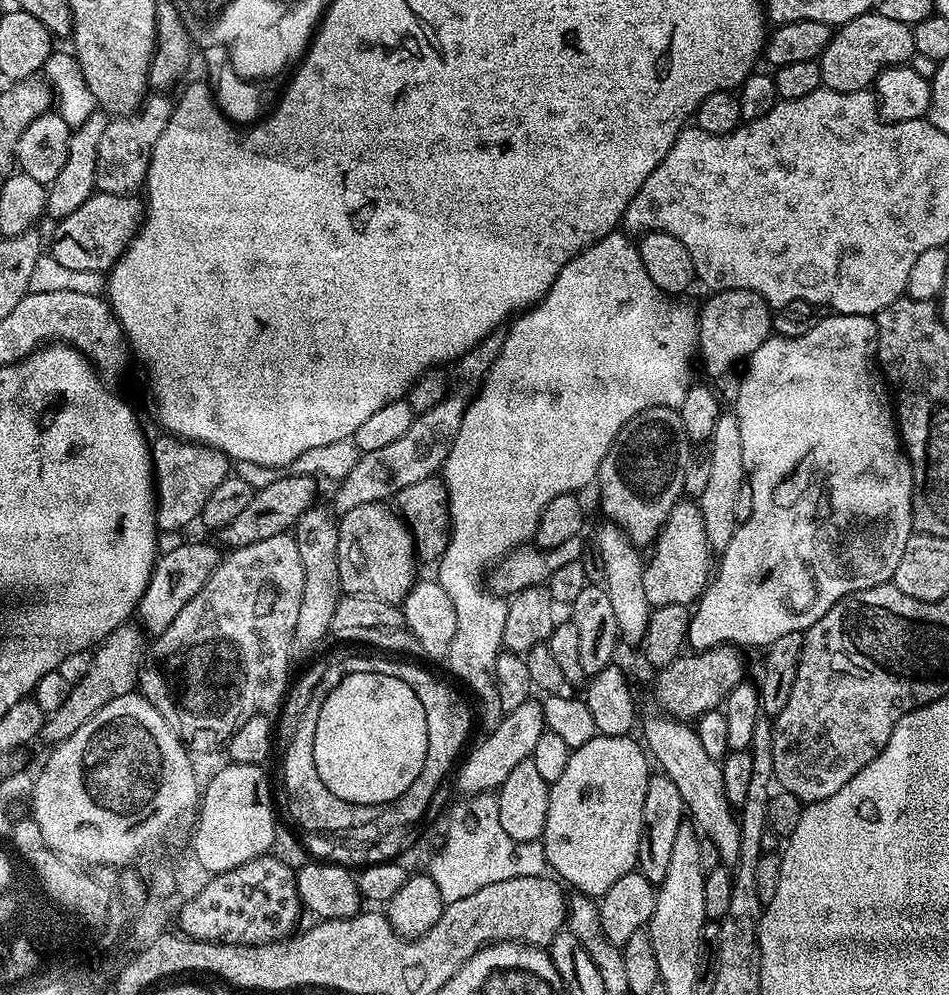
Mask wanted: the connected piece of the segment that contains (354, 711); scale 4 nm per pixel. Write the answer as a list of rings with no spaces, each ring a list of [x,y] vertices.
[[[350,673],[329,690],[328,696],[322,702],[321,714],[318,715],[318,726],[314,733],[314,766],[318,766],[318,778],[322,778],[322,782],[326,782],[326,790],[338,794],[338,798],[342,798],[346,802],[385,806],[399,798],[404,791],[409,789],[414,778],[418,777],[426,757],[426,744],[425,711],[422,704],[418,702],[418,698],[415,697],[414,691],[406,682],[398,677],[380,673]]]

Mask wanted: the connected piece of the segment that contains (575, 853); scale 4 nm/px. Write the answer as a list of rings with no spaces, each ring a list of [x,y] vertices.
[[[598,734],[581,748],[572,749],[572,757],[566,762],[562,778],[550,785],[550,806],[542,837],[548,866],[569,889],[582,892],[585,896],[601,898],[618,878],[630,874],[636,868],[638,842],[642,834],[642,802],[646,802],[650,757],[641,741],[632,739],[631,735]]]

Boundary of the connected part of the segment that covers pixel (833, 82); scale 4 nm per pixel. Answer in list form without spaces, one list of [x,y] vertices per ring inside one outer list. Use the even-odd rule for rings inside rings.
[[[873,10],[854,18],[850,22],[839,25],[833,31],[826,50],[820,55],[820,82],[823,87],[839,92],[863,92],[871,89],[876,83],[878,74],[896,64],[908,64],[916,56],[914,34],[912,28],[902,22],[894,22],[890,18],[882,18],[879,10]]]

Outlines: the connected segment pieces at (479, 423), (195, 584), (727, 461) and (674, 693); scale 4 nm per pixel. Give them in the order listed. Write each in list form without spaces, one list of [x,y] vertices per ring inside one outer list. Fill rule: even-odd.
[[[617,230],[606,234],[601,240],[596,240],[591,246],[576,255],[573,260],[566,262],[566,266],[562,266],[558,278],[550,286],[544,299],[511,321],[500,357],[485,374],[484,383],[480,385],[478,395],[465,407],[462,426],[450,446],[450,454],[445,458],[442,469],[442,479],[448,490],[450,535],[446,550],[438,561],[438,567],[440,567],[438,581],[447,594],[450,594],[454,610],[457,611],[457,633],[454,634],[454,642],[496,644],[499,648],[504,648],[508,600],[490,590],[486,583],[486,569],[493,562],[503,560],[513,548],[527,545],[535,537],[538,522],[544,511],[552,505],[554,498],[567,492],[579,493],[581,491],[579,488],[584,488],[591,480],[593,483],[597,479],[602,458],[606,458],[614,438],[620,433],[622,426],[626,426],[626,422],[630,422],[630,418],[634,418],[642,410],[653,408],[656,404],[676,408],[682,402],[686,390],[692,387],[694,383],[692,359],[695,356],[697,359],[700,342],[698,312],[695,307],[692,309],[688,304],[675,304],[672,300],[675,299],[660,292],[658,286],[654,286],[654,282],[650,282],[650,274],[646,274],[646,266],[642,266],[640,249],[634,243],[633,237]]]
[[[192,540],[189,544],[176,544],[169,552],[161,551],[157,555],[150,582],[142,594],[138,609],[138,620],[145,633],[153,637],[163,634],[166,626],[170,626],[170,622],[178,618],[178,610],[182,610],[182,606],[186,606],[186,602],[190,602],[190,598],[194,598],[194,594],[202,590],[202,586],[206,586],[210,574],[214,574],[222,559],[221,549],[213,544]]]
[[[721,414],[718,422],[712,431],[710,441],[711,455],[711,473],[710,479],[707,480],[705,492],[698,497],[698,503],[702,510],[702,522],[706,522],[706,538],[708,544],[712,547],[713,553],[719,554],[730,546],[730,538],[734,538],[738,523],[735,520],[737,513],[738,494],[741,493],[742,486],[746,482],[746,473],[744,471],[744,459],[742,458],[742,434],[738,431],[738,422],[735,415]]]
[[[735,645],[718,647],[697,652],[686,652],[657,671],[656,696],[664,704],[665,711],[685,722],[695,720],[701,714],[721,707],[734,686],[743,683],[744,662]]]

